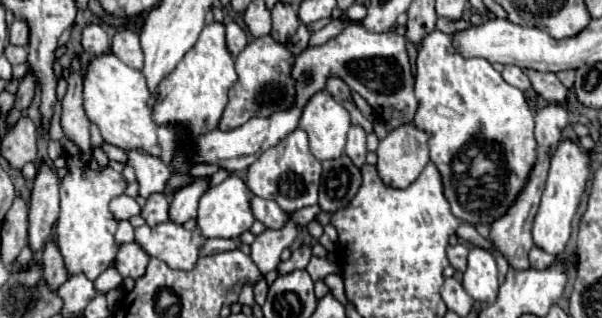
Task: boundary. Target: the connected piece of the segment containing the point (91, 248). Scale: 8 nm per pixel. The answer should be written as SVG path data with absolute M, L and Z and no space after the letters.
M65 141L65 151L69 155L69 175L61 179L61 215L55 227L55 243L63 255L69 275L83 273L87 275L87 279L95 281L115 261L117 255L113 237L117 231L117 221L109 213L109 201L121 195L127 183L123 181L121 173L113 171L111 167L105 167L101 171L83 171L83 163L79 161L79 149L71 141Z

